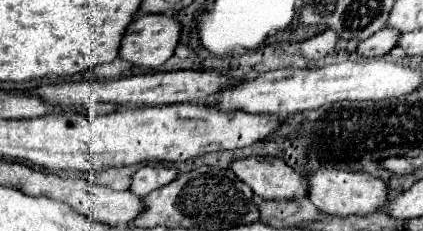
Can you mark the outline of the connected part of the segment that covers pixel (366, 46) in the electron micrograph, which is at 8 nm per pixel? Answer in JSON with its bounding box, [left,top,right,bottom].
[358,27,400,59]

